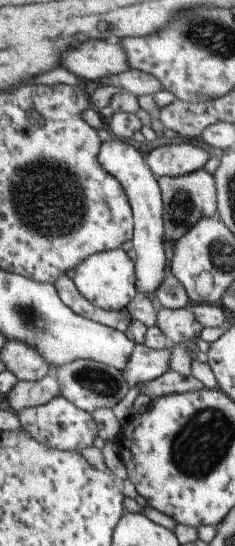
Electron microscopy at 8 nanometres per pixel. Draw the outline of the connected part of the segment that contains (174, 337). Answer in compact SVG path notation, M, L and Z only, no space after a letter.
M163 306L157 313L157 326L168 336L169 342L177 345L198 340L204 327L193 314L192 306L182 309Z

